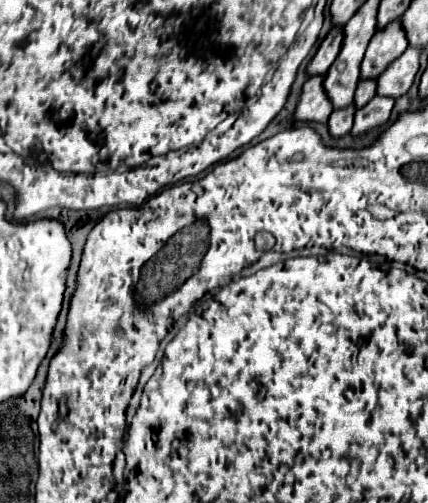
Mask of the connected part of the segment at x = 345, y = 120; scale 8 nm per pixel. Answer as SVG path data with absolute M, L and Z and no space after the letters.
M349 105L345 111L333 111L329 115L329 121L327 121L327 129L333 137L343 137L351 131L353 127L353 117L355 117L355 107Z

